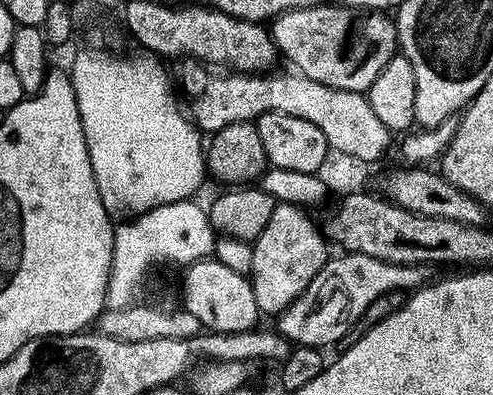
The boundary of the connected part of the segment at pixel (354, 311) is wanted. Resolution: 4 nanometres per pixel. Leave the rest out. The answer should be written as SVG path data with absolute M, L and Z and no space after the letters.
M338 253L338 256L327 258L326 264L312 277L308 289L296 297L277 316L276 329L292 345L300 347L317 347L327 349L335 343L341 344L342 338L358 326L358 319L380 297L389 291L413 293L419 287L431 282L431 264L396 265L380 261L376 257Z

